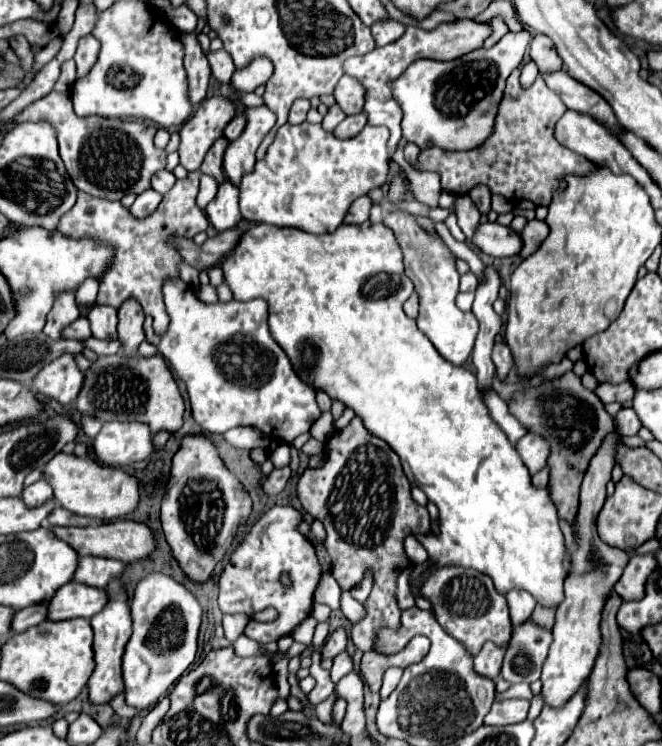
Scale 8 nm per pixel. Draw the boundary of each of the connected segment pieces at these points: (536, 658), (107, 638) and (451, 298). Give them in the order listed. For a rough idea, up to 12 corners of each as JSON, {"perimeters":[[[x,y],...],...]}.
{"perimeters":[[[531,620],[513,630],[501,676],[535,682],[551,632]],[[123,588],[91,618],[95,670],[89,702],[123,692],[121,656],[131,636]],[[405,210],[395,232],[419,294],[417,328],[463,366],[479,322],[455,304],[455,254]]]}

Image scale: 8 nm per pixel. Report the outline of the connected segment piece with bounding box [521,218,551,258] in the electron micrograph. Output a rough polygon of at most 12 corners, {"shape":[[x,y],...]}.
{"shape":[[529,220],[525,224],[523,252],[533,254],[551,230],[545,220]]}

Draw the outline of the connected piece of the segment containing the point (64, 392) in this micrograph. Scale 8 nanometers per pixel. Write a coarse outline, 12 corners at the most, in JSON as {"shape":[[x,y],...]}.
{"shape":[[73,354],[41,368],[33,388],[59,404],[73,404],[83,372]]}

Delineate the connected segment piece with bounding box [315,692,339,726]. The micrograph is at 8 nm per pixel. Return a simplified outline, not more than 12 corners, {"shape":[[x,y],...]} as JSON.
{"shape":[[337,692],[325,702],[317,704],[317,718],[323,724],[339,726],[333,720],[333,704],[337,702]]}

